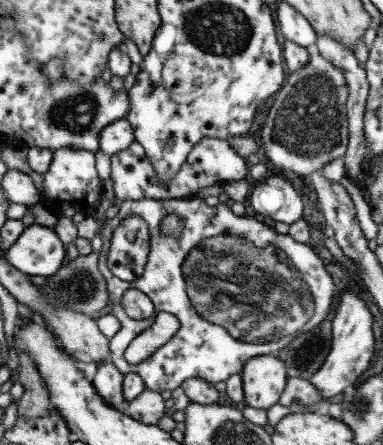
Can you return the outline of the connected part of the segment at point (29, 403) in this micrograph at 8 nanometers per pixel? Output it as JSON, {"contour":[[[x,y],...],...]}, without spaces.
{"contour":[[[17,354],[17,356],[19,360],[17,381],[23,387],[23,393],[17,401],[16,415],[27,418],[45,417],[50,407],[47,387],[28,356],[24,354]]]}

